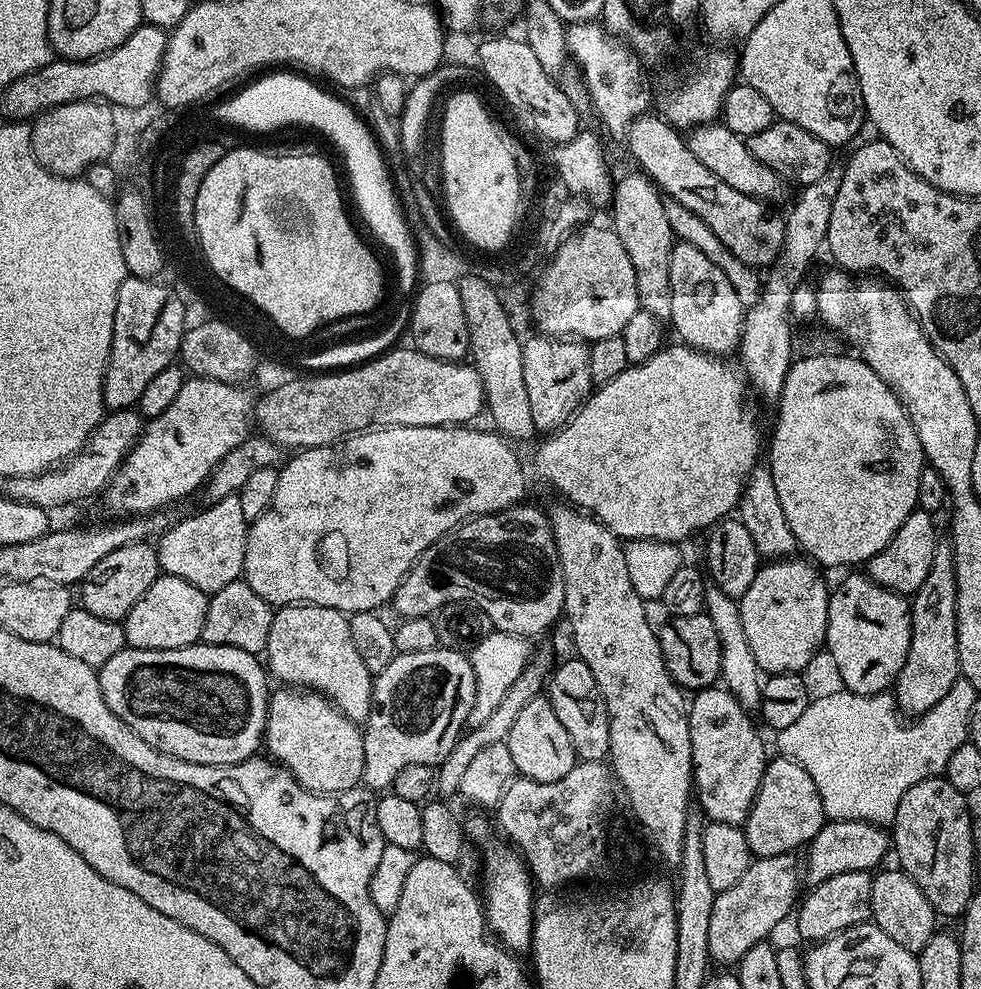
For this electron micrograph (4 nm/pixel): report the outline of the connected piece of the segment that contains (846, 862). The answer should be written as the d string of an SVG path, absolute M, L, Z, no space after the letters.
M828 820L818 830L818 834L807 845L808 866L806 862L806 880L809 885L820 884L826 878L834 878L834 874L846 874L850 870L876 870L887 856L890 856L890 832L887 827L878 824L867 824L861 820Z

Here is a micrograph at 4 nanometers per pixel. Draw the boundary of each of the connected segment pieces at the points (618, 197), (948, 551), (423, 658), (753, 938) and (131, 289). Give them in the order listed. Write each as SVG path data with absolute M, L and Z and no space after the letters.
M634 172L615 183L611 204L612 229L621 238L626 254L630 255L641 309L661 320L671 319L670 258L676 239L666 219L659 189L643 173Z
M948 542L937 543L934 550L934 563L930 566L930 574L926 574L926 582L911 597L912 606L912 637L910 650L906 654L906 662L902 670L896 675L894 695L901 713L915 718L929 712L954 686L956 680L961 679L960 659L958 658L958 622L956 621L956 567L952 557L952 545Z
M437 646L422 654L397 654L386 670L374 676L370 714L362 725L363 783L372 790L388 790L398 770L406 766L439 766L465 731L475 697L472 661L465 653Z
M793 853L757 857L738 883L717 893L707 938L708 955L715 963L718 961L722 966L739 963L746 951L763 943L779 922L793 913L800 880L802 884L802 866L796 858Z
M128 275L118 290L118 302L114 310L114 334L112 352L108 355L108 369L104 371L104 407L108 410L130 408L139 405L142 390L166 366L180 355L180 343L186 331L184 304L159 279L147 280L141 276Z

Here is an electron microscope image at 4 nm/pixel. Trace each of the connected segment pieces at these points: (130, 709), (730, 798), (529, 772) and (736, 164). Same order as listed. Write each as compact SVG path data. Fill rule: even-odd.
M203 642L170 650L126 646L98 669L98 675L106 706L150 746L195 764L241 764L257 755L268 717L270 676L265 665L256 660L259 659L246 650Z
M724 686L702 688L691 697L688 706L688 725L692 743L692 783L695 799L700 799L699 811L714 824L743 825L748 820L754 798L764 777L764 740L752 721L753 713L739 704L738 698Z
M543 695L536 696L534 702L518 713L514 726L510 726L506 743L517 773L526 780L558 782L558 778L566 778L566 774L570 774L572 767L578 763L570 734L566 734L562 722L558 722L558 714L554 714L554 706Z
M713 122L701 124L698 128L693 128L687 133L688 149L710 170L710 174L722 178L726 186L734 186L738 194L750 194L754 198L765 202L776 202L784 196L785 181L770 166L758 162L754 154L750 154L748 141L743 136L736 136L727 128L723 122Z

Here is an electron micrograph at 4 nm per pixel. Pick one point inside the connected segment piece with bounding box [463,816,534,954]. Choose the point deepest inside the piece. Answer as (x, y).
(507, 898)

